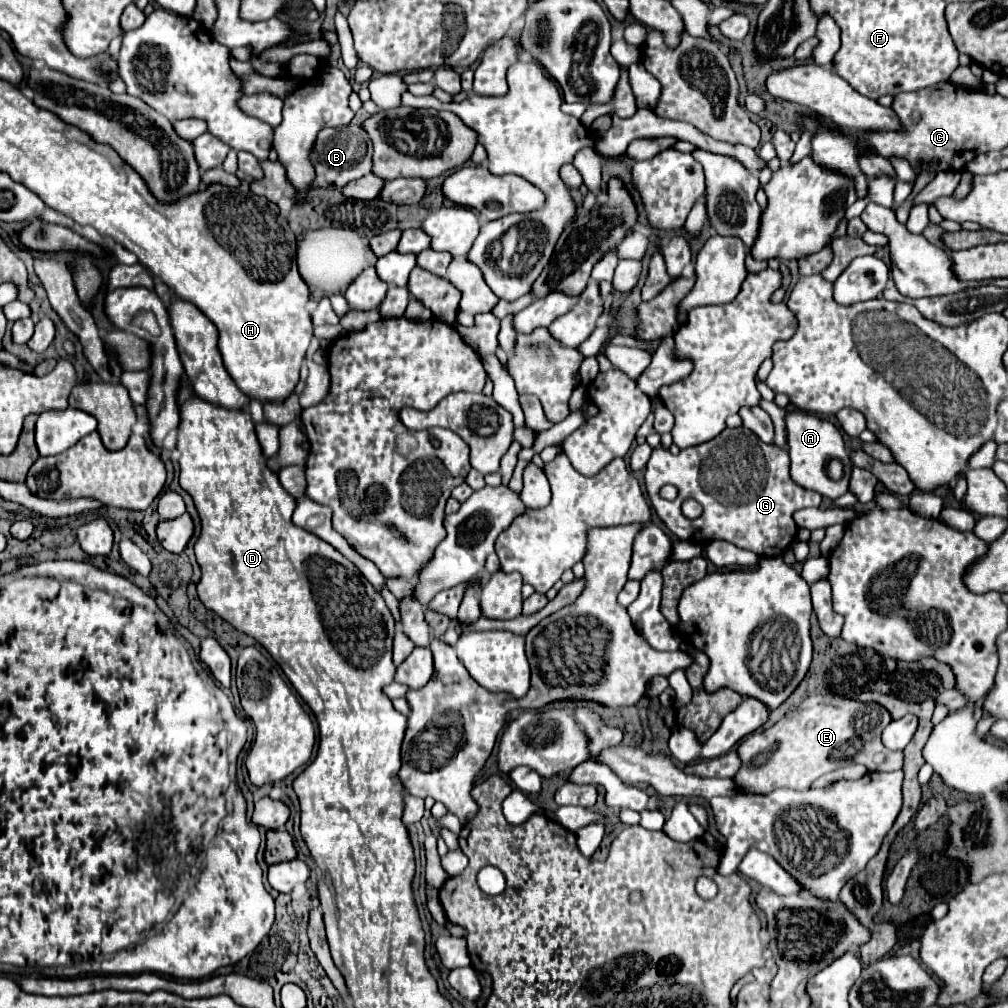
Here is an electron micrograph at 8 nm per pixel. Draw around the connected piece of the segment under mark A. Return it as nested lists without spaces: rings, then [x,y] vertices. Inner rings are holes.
[[[793,408],[793,410],[785,412],[785,430],[787,430],[787,450],[789,450],[789,458],[791,458],[791,478],[799,486],[815,490],[831,500],[845,494],[847,486],[849,486],[849,478],[851,478],[851,460],[849,460],[849,452],[845,448],[845,442],[839,434],[837,426],[815,414]],[[833,458],[843,462],[841,478],[831,478],[827,474],[827,464]]]

